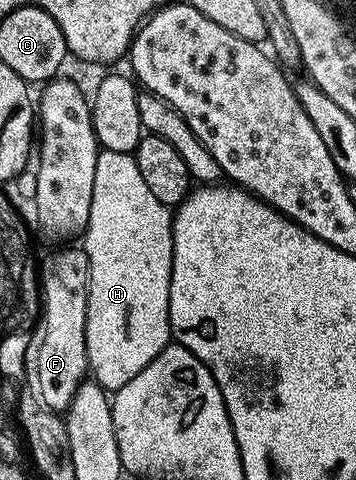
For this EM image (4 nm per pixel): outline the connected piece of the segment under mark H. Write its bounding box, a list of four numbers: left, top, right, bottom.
[85,150,173,393]

